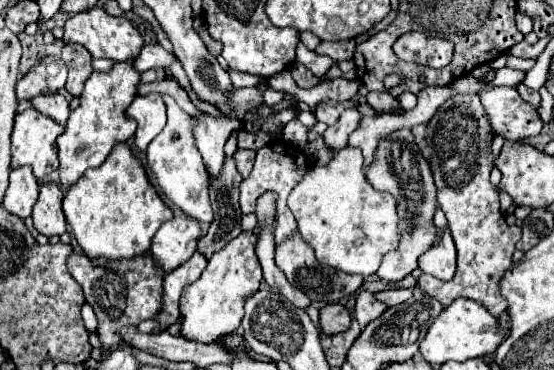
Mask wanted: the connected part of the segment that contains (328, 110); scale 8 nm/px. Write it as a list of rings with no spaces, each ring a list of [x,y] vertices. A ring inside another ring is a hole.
[[[318,103],[316,107],[314,107],[314,115],[316,115],[316,119],[318,121],[322,121],[322,123],[326,123],[326,125],[334,125],[336,121],[338,121],[338,109],[334,107],[334,105],[330,105],[330,103]]]

